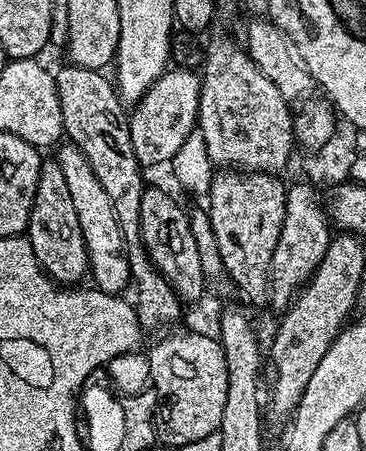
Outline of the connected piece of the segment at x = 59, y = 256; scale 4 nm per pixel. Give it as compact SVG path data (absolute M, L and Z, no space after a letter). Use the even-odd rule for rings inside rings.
M55 159L42 160L39 171L39 187L35 187L35 203L31 211L31 219L27 236L31 243L31 251L35 251L35 259L41 270L58 286L73 287L86 280L89 271L89 256L83 239L83 231L79 227L79 215L75 215L75 203L71 203L71 191L67 187L67 175L63 175L63 167Z

